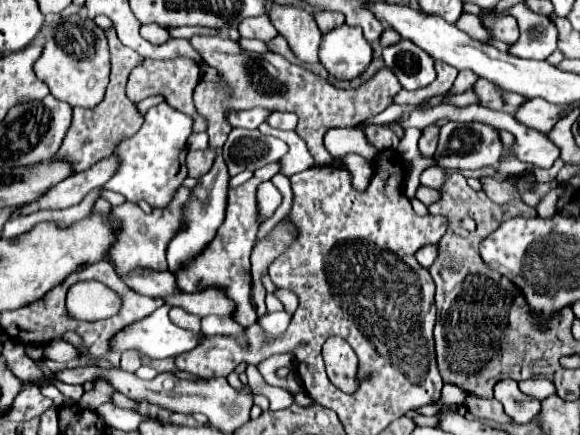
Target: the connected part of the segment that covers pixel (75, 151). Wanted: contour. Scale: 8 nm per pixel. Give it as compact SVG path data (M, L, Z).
M107 28L105 36L109 40L109 50L111 50L111 80L107 86L107 94L91 110L73 108L71 128L63 140L63 146L59 148L61 154L67 154L67 158L71 158L71 162L75 162L75 172L89 170L93 164L109 158L113 154L115 142L119 142L119 138L135 134L135 130L139 130L139 126L143 124L143 116L137 110L137 104L131 102L125 94L129 74L133 68L139 66L139 62L143 62L143 58L139 54L135 54L131 48L123 46L113 28Z

